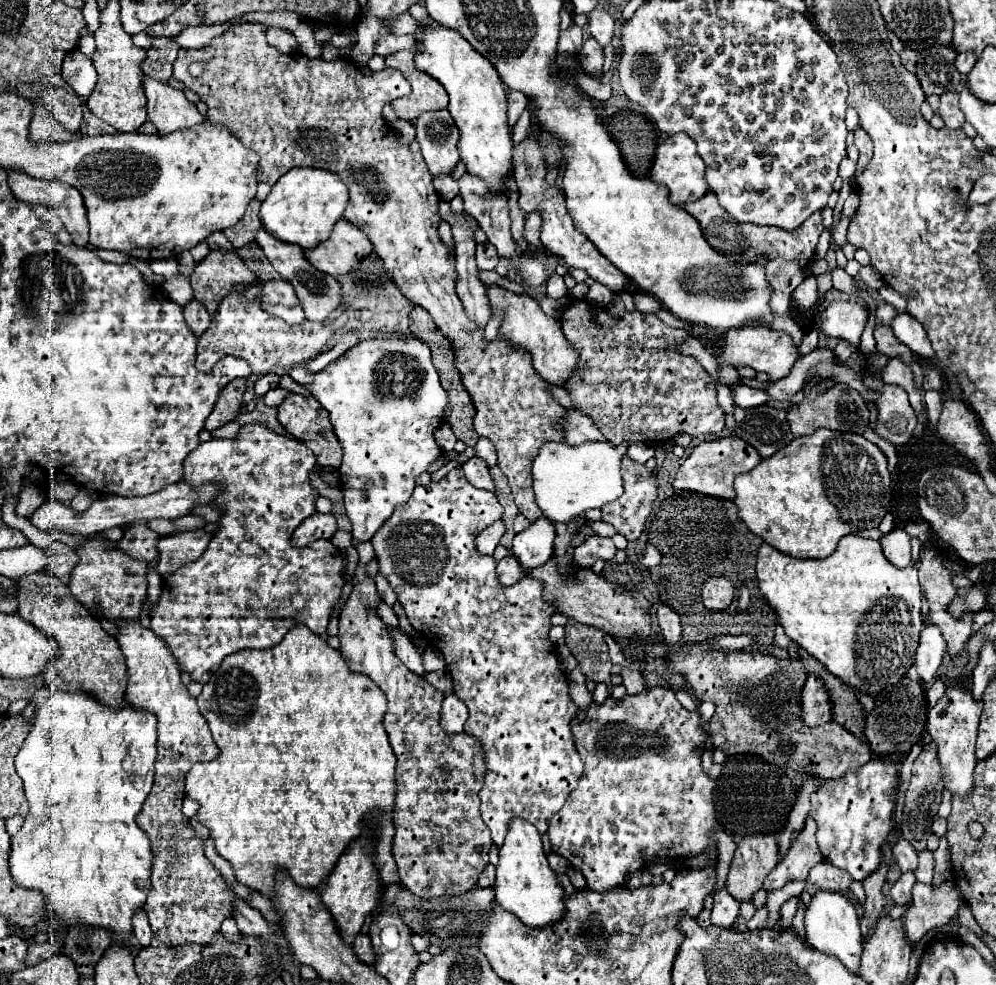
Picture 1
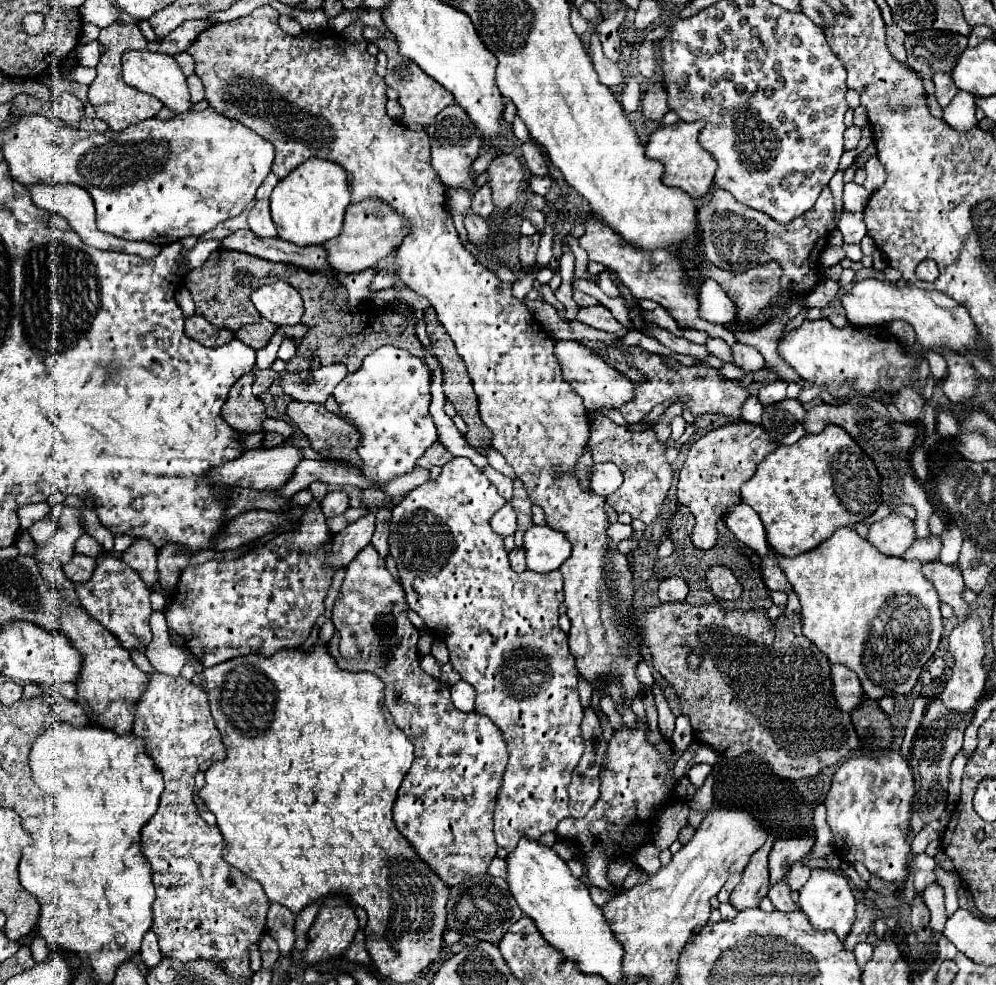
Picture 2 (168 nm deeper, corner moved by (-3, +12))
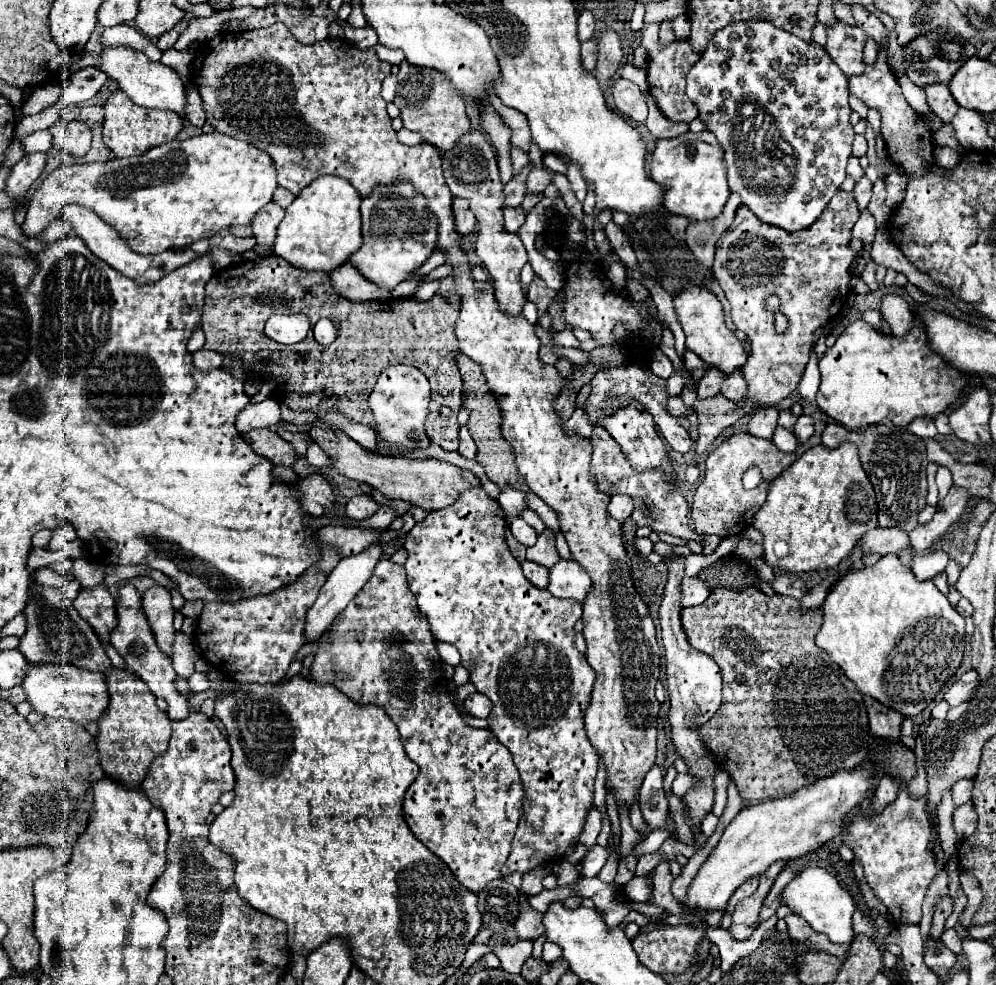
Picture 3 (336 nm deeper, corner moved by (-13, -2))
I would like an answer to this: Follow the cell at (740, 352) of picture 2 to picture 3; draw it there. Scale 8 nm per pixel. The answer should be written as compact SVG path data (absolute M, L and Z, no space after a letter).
M742 369L740 371L732 371L732 375L726 375L724 383L722 383L722 391L720 391L726 399L732 401L742 401L748 393L748 383L744 379Z

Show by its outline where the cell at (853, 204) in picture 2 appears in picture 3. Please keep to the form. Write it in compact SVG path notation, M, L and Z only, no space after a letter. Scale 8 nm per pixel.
M862 177L854 187L854 199L856 199L856 205L860 207L860 211L864 211L868 207L870 195L872 195L872 183Z

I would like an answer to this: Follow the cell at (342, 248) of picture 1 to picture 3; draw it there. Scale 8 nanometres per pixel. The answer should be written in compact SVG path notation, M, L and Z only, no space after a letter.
M396 183L380 187L362 199L362 247L350 257L350 263L370 283L392 291L432 255L434 245L436 217L428 211L426 199L410 183Z

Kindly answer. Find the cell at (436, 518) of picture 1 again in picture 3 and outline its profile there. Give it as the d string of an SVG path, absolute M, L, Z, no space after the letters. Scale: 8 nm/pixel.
M472 487L472 489L464 491L464 495L460 495L460 499L456 499L456 503L452 503L448 509L444 507L444 509L430 511L422 521L418 521L410 529L410 533L404 539L404 549L408 551L408 559L404 563L406 575L408 575L408 587L416 595L418 609L428 619L428 625L430 625L430 631L432 631L434 639L446 641L460 651L460 657L462 657L460 663L468 669L470 683L474 683L478 693L488 695L488 699L492 701L492 713L488 715L488 729L512 753L514 763L516 763L516 767L520 771L520 777L522 777L522 783L524 783L524 813L518 821L518 829L516 829L516 835L512 839L512 851L510 851L510 857L508 857L506 865L502 867L502 875L510 875L512 871L526 873L540 863L556 863L564 857L566 847L578 841L578 835L582 831L586 813L592 807L594 777L596 777L596 769L598 769L598 751L590 745L588 735L584 735L584 711L588 709L588 703L590 703L590 693L592 693L592 685L594 685L594 671L588 665L586 657L574 647L574 623L582 617L582 605L576 603L574 599L556 599L556 597L548 595L546 589L534 587L524 577L520 563L514 559L514 555L510 553L510 547L506 543L506 509L496 499L492 499L484 491L484 487Z

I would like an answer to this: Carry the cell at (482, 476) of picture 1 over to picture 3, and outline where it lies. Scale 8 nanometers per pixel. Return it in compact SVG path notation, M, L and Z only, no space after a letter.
M524 507L524 509L520 511L520 517L524 517L524 521L526 521L530 527L534 527L538 533L542 533L544 527L546 527L546 525L540 521L540 517L538 517L530 507Z

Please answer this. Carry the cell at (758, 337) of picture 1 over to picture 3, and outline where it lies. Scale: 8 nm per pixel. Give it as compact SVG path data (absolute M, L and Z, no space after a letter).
M858 319L844 329L834 347L826 349L818 367L822 381L816 403L826 415L850 431L884 421L906 427L914 417L934 419L970 383L968 375L952 369L928 347L924 327L916 319L906 339L874 331Z

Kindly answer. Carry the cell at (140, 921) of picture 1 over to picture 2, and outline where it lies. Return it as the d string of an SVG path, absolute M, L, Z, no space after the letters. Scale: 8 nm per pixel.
M152 931L146 933L146 937L144 937L142 949L140 949L140 957L142 957L146 969L156 967L160 963L160 959L162 959L162 953L158 949L158 939L156 939L156 935Z

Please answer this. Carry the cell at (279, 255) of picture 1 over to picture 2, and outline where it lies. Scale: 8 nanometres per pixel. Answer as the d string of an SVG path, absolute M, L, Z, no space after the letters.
M260 199L252 205L252 209L248 213L248 225L258 237L274 237L276 235L276 227L270 219L270 201L268 199Z

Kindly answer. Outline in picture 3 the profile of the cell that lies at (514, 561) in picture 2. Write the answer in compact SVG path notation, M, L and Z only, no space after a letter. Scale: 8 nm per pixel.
M524 561L522 569L524 569L526 579L532 585L536 585L536 587L546 587L548 585L548 569L546 567L542 567L538 563L532 563L532 561Z

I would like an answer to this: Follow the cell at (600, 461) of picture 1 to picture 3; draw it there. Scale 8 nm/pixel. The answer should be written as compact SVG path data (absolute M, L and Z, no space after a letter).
M612 495L610 499L610 505L608 505L608 513L618 519L620 523L624 519L628 519L634 511L634 501L628 497L628 495Z

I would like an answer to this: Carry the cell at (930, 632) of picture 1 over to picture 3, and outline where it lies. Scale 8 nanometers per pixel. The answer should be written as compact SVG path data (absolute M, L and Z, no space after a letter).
M968 671L968 673L964 673L958 681L950 683L950 685L946 687L944 699L948 701L950 707L960 705L962 701L966 701L966 699L974 693L974 687L976 687L976 671Z

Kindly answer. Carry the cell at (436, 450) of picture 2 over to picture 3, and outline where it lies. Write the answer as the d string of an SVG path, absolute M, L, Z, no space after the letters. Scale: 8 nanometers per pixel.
M312 427L310 437L314 443L322 447L322 451L330 457L332 467L350 479L364 481L382 495L390 499L402 499L410 505L422 507L424 511L448 507L456 501L456 497L474 487L480 485L478 477L466 469L460 469L456 465L450 465L440 459L406 459L406 457L386 457L368 449L362 449L356 441L352 441L348 435L342 431L332 431L332 429L322 429L322 427Z

